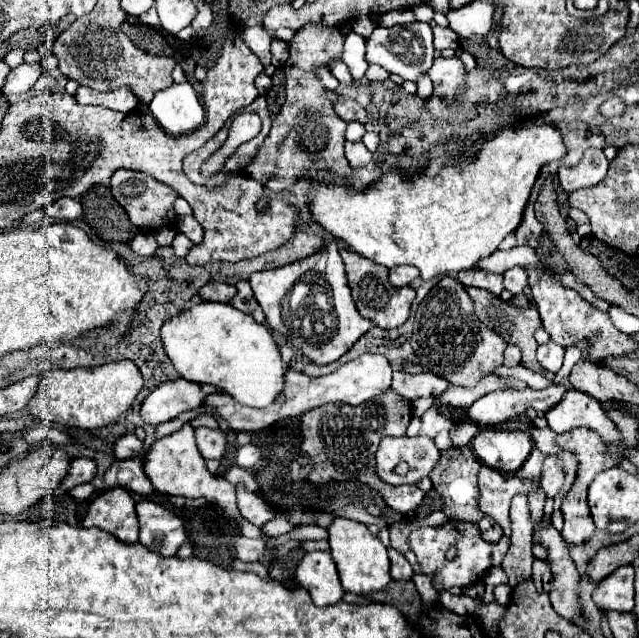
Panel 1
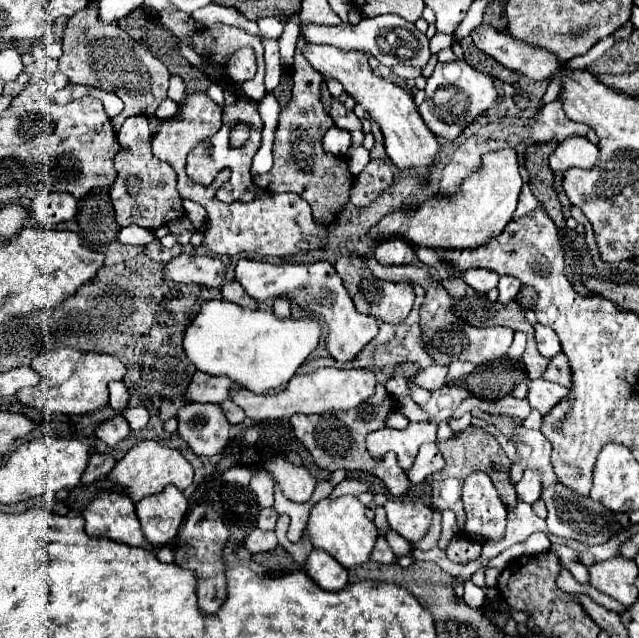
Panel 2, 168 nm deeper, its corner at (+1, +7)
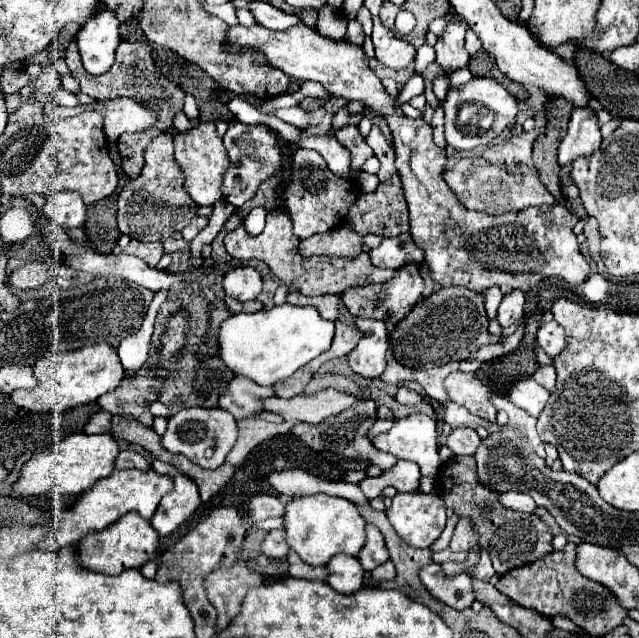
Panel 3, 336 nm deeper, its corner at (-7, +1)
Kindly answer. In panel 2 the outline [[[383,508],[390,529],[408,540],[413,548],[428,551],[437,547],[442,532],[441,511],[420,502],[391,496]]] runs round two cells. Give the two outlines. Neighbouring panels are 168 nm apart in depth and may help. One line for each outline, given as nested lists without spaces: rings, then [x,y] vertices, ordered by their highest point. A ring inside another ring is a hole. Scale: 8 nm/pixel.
[[[389,496],[384,504],[388,524],[411,544],[422,540],[433,520],[433,508],[405,498]]]
[[[433,509],[433,520],[428,533],[422,540],[412,543],[413,548],[420,549],[422,551],[428,551],[431,548],[437,547],[438,540],[440,540],[441,532],[441,511]]]

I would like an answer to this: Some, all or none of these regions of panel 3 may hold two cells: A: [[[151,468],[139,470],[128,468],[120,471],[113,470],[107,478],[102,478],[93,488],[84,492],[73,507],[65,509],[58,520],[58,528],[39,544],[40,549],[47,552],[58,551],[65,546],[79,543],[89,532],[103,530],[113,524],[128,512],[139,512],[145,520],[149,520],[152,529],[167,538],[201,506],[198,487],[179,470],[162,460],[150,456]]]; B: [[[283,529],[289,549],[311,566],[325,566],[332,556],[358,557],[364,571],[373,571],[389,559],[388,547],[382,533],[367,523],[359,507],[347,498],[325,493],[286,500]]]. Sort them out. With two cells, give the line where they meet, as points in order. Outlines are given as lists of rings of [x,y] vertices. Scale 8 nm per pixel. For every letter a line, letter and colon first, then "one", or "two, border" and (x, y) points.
A: two, border (151, 467), (166, 471), (172, 479), (172, 488), (159, 502), (150, 520)
B: two, border (366, 522), (366, 541), (358, 556)

